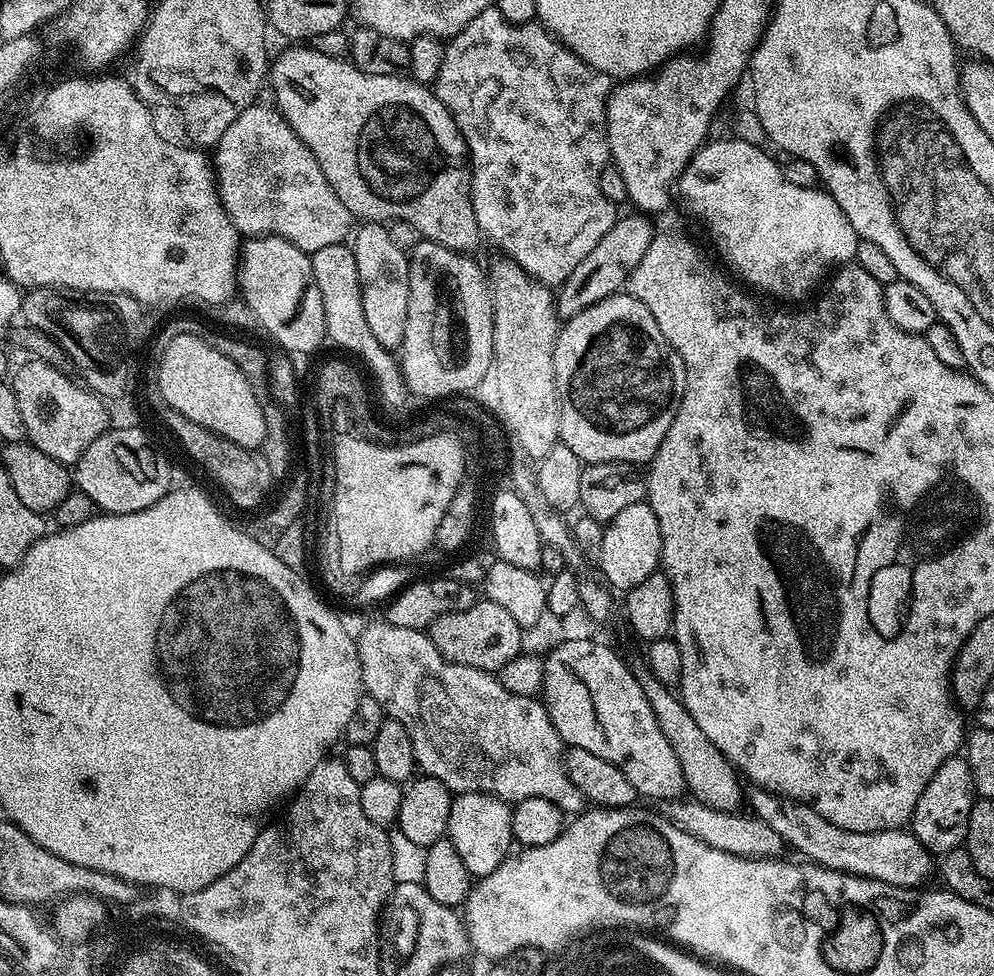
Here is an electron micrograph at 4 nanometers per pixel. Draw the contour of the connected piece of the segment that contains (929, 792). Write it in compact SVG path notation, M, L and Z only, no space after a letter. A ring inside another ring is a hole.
M954 755L942 762L942 766L934 770L934 778L926 782L926 790L922 790L912 811L910 831L920 839L922 846L933 854L943 854L951 848L959 848L968 835L968 819L973 803L974 789L970 766L963 755Z

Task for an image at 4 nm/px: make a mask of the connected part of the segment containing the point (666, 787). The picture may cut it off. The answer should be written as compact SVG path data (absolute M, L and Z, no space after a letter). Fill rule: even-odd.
M592 641L566 642L558 645L543 657L544 684L542 687L542 703L548 712L554 730L558 730L560 739L568 748L590 750L590 754L598 754L598 758L606 758L634 786L637 797L649 796L652 800L671 801L685 791L685 783L679 762L675 758L670 742L666 740L654 712L650 708L640 686L635 682L625 657L620 657L615 647L596 645Z

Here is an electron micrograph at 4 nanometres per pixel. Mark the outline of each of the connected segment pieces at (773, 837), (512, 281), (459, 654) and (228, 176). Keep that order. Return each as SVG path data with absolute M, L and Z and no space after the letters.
M695 800L682 801L675 801L668 806L668 818L675 821L680 828L686 829L692 836L706 842L712 849L733 853L736 856L747 856L749 859L777 859L785 853L783 850L786 850L786 843L780 834L756 816L740 816L741 813L738 812L718 811Z
M499 258L492 265L487 265L488 291L492 293L492 317L494 318L494 354L490 362L490 370L486 370L486 378L482 378L480 385L474 389L474 397L481 407L485 408L499 424L507 435L507 439L513 445L515 443L524 452L529 452L533 458L545 456L547 452L558 443L560 439L560 403L556 393L556 379L554 378L554 346L556 345L556 333L558 331L558 317L556 314L556 302L554 292L549 285L541 280L535 280L522 266L518 266L510 259Z
M477 599L470 610L461 612L444 612L437 616L430 625L430 635L434 646L442 654L444 660L449 660L462 666L474 666L483 672L499 673L510 658L521 655L521 626L502 610L492 600Z
M253 102L243 108L214 145L214 175L220 201L241 237L281 236L303 252L314 253L322 246L345 243L354 228L354 217L338 202L338 194L326 182L314 154L294 134L275 107Z

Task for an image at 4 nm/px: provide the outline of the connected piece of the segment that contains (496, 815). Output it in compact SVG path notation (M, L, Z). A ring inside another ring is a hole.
M459 793L452 802L446 836L452 841L454 850L458 850L458 858L466 862L469 876L479 878L490 874L503 860L508 859L508 847L513 847L512 808L490 793Z

